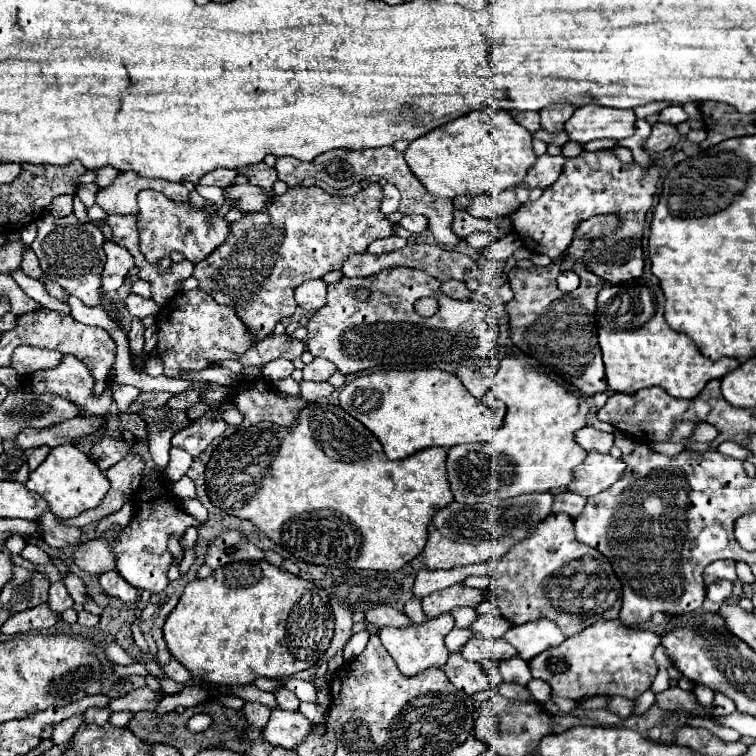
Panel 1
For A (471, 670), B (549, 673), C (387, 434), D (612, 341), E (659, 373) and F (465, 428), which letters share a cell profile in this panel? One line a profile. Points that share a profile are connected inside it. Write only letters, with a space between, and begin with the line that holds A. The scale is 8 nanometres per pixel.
A
B
C F
D E

